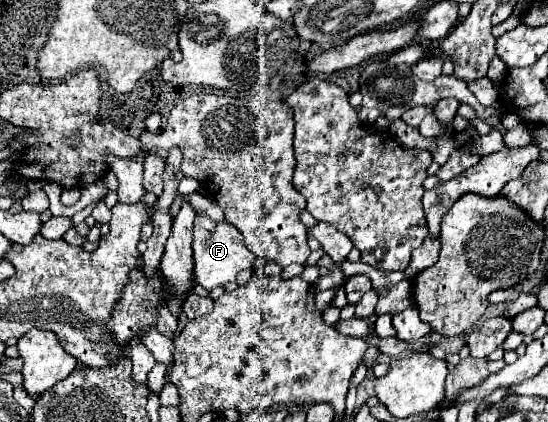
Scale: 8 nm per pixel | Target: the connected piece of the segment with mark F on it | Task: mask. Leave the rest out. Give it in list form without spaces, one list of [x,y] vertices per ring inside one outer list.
[[[205,215],[195,217],[195,235],[193,235],[193,257],[195,257],[195,279],[207,291],[223,287],[229,281],[235,281],[237,273],[251,269],[255,255],[243,243],[243,235],[229,223],[215,223]]]

